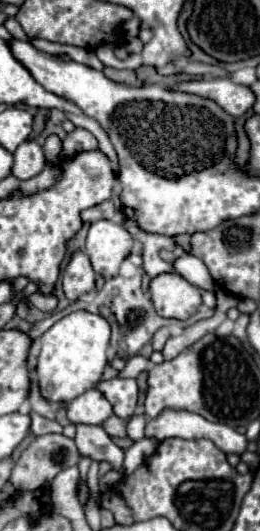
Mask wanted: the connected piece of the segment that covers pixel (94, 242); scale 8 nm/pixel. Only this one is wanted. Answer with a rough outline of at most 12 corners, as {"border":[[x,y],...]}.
{"border":[[97,221],[87,235],[93,269],[111,279],[133,239],[117,221]]}

